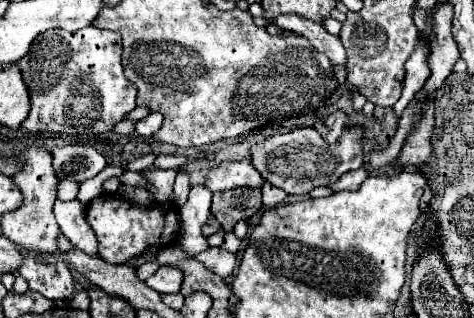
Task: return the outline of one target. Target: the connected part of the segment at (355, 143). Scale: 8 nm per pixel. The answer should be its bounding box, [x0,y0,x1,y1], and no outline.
[251,126,363,196]

